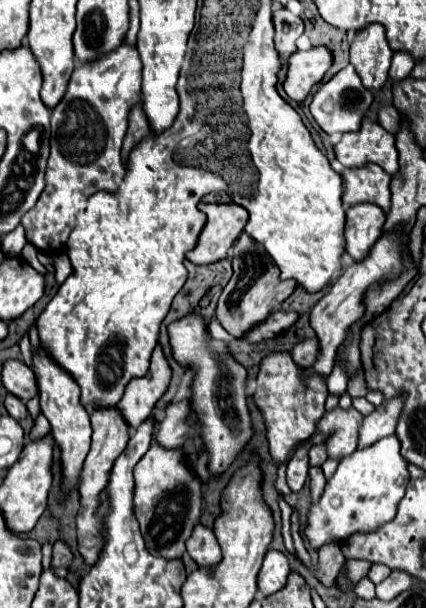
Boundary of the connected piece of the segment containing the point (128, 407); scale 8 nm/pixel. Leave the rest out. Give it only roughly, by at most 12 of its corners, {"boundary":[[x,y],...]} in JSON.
{"boundary":[[157,344],[149,374],[133,378],[117,404],[131,428],[167,390],[171,366]]}

